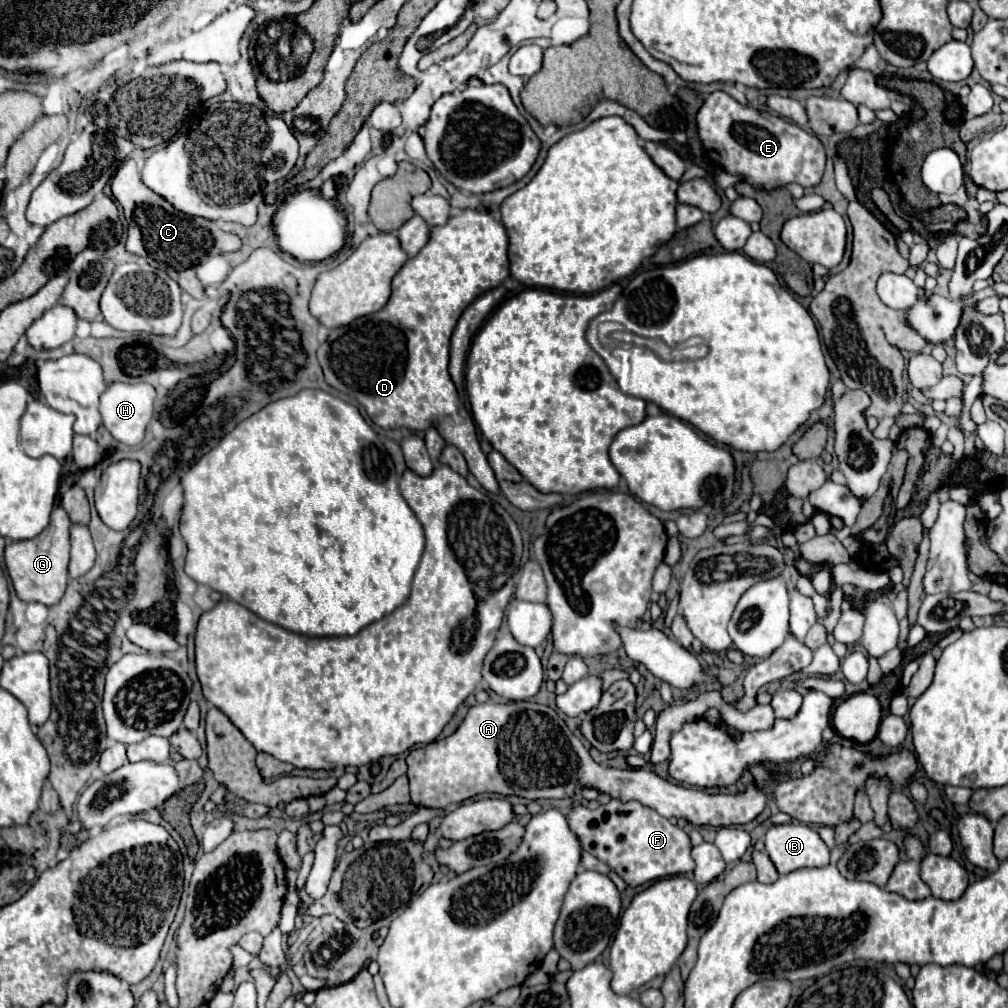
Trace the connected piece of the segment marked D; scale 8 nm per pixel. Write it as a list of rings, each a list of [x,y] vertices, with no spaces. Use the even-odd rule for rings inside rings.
[[[465,209],[461,215],[451,217],[445,225],[431,229],[429,243],[393,277],[391,299],[381,311],[359,317],[345,327],[331,329],[325,343],[321,343],[317,349],[317,359],[325,373],[325,381],[337,391],[357,399],[375,425],[383,429],[407,427],[411,431],[425,431],[435,427],[449,445],[455,445],[465,455],[469,471],[483,485],[483,489],[495,495],[501,493],[499,483],[479,447],[475,423],[457,397],[457,389],[449,377],[447,365],[449,339],[465,307],[489,289],[499,287],[509,277],[507,245],[507,233],[503,225],[495,221],[489,211]]]

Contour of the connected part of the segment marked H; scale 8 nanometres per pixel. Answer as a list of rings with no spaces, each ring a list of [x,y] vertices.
[[[111,383],[101,393],[101,417],[105,429],[125,445],[139,445],[145,437],[145,427],[153,417],[153,399],[155,389],[149,383]]]

